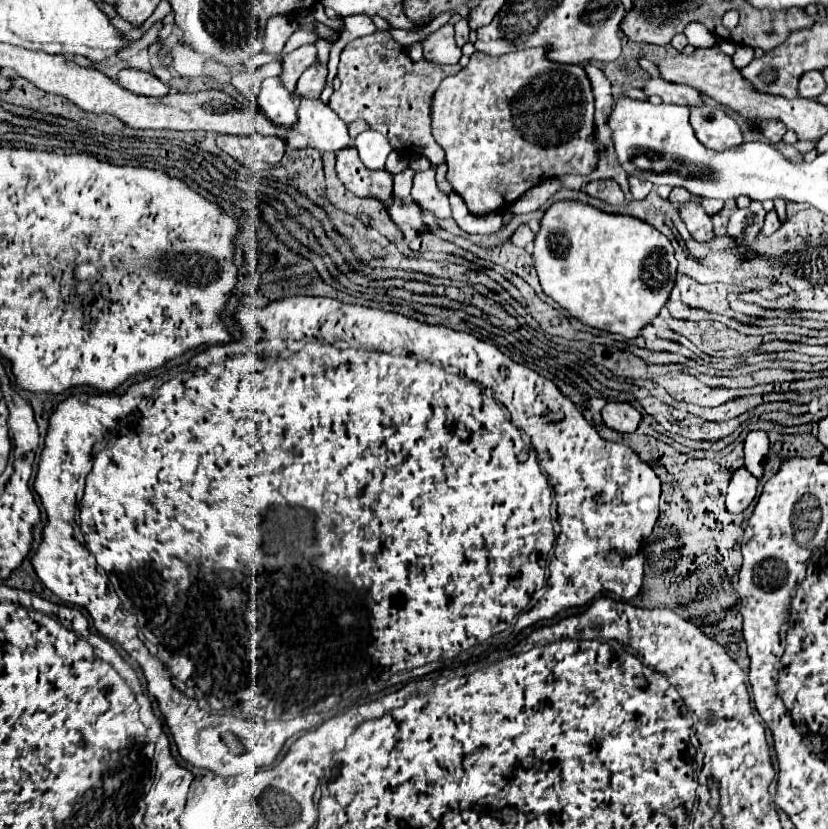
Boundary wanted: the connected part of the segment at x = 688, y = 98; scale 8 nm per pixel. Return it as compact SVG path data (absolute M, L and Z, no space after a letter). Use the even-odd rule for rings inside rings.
M649 78L645 82L645 90L647 96L657 94L661 96L663 102L667 104L679 104L679 106L701 106L701 94L689 86L681 86L681 84L671 84L671 82L661 82L659 78Z

